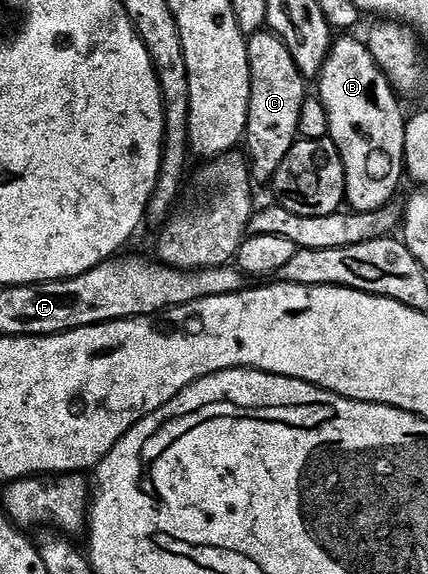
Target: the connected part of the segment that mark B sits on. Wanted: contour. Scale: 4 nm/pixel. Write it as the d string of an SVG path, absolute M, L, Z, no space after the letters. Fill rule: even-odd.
M346 33L331 42L316 86L330 126L328 137L336 145L344 165L345 202L348 207L350 203L351 212L363 215L389 208L404 180L407 116L402 115L399 96L380 65L376 65L369 46L352 36Z

